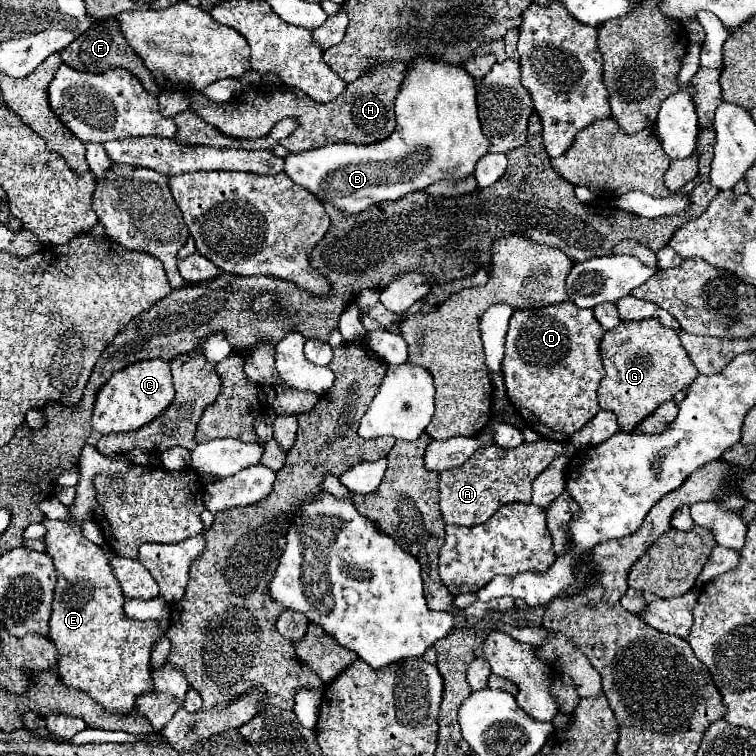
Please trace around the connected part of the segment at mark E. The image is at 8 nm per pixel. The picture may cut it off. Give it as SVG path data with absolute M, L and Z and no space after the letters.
M84 445L78 461L80 479L76 485L76 499L68 505L70 517L66 521L44 519L44 551L50 555L58 571L50 617L50 641L58 649L58 675L64 685L92 695L104 711L120 715L132 715L136 695L152 689L150 649L160 639L160 629L156 621L122 617L124 597L108 567L108 557L100 547L80 535L78 525L84 523L84 519L92 519L96 511L96 489L92 487L92 479L100 473L120 477L126 475L130 467L132 461L128 459L114 461L100 455L96 447Z

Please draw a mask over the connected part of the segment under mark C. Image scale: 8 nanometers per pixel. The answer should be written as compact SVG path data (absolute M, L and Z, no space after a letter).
M164 359L138 361L138 363L124 367L118 373L114 373L112 379L98 391L94 415L92 415L92 429L100 431L102 435L134 431L134 429L150 423L170 403L172 403L170 361L164 361Z

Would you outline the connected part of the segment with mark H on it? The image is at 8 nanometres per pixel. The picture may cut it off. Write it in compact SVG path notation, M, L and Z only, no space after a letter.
M376 63L368 67L368 71L360 79L348 83L344 93L330 103L312 101L300 89L288 85L274 87L272 91L262 91L262 85L256 85L248 87L248 91L236 95L236 99L230 99L226 103L216 103L206 95L194 93L190 95L190 109L198 113L206 123L220 129L224 135L238 139L264 137L270 133L276 121L284 117L294 117L298 121L298 129L290 137L280 141L280 145L286 147L290 153L300 153L306 149L344 141L368 145L386 139L394 131L394 99L404 75L406 63Z

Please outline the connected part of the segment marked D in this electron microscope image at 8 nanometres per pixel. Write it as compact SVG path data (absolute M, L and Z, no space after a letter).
M556 303L538 311L514 311L506 335L506 355L502 359L502 373L510 403L524 419L526 427L550 441L568 441L572 433L582 429L598 411L598 383L604 375L600 363L598 343L604 329L594 319L592 309L580 309L574 303Z

